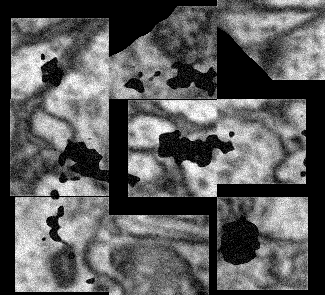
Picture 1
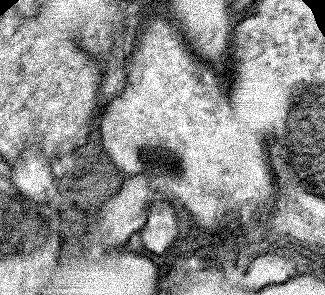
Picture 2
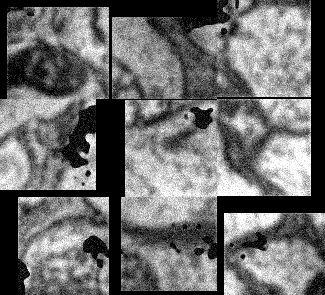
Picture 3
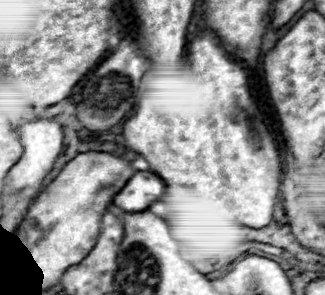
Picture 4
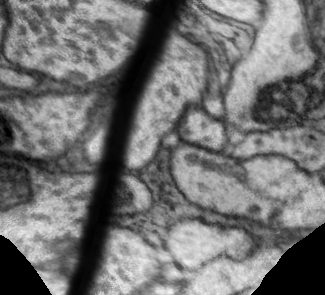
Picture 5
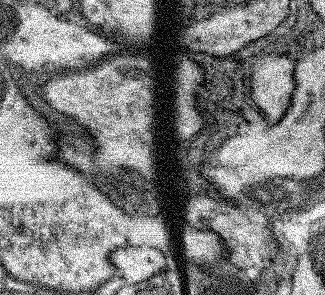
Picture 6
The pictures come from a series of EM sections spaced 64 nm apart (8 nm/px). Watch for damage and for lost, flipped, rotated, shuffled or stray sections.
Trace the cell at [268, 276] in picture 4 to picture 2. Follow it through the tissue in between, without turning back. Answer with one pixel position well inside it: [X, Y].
[269, 268]

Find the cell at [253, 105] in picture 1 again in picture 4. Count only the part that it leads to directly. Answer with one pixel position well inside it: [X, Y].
[204, 133]

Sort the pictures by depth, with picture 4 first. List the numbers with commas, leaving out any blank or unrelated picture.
4, 5, 3, 6, 2, 1

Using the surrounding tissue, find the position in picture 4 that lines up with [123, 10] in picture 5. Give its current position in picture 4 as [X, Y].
[320, 123]

